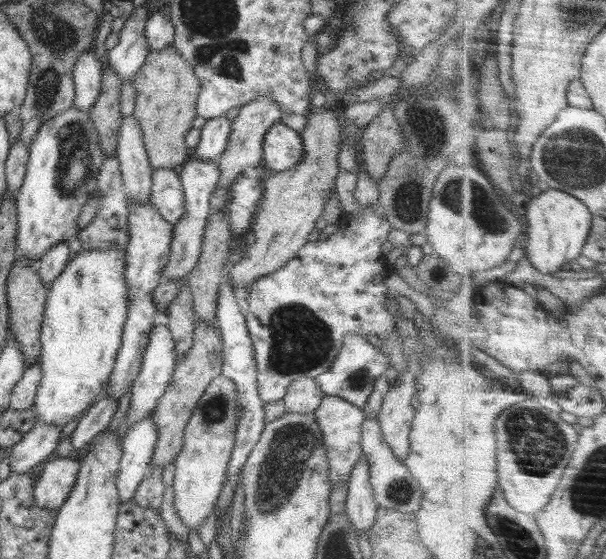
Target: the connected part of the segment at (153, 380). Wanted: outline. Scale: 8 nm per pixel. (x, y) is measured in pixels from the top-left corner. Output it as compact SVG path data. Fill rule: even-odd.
M164 321L158 322L150 328L149 342L143 355L141 368L131 388L132 395L128 415L128 424L130 426L139 422L147 415L151 415L151 410L157 406L159 398L163 396L167 383L173 376L176 358L178 358L178 354L176 353L176 346L172 334L166 327Z

